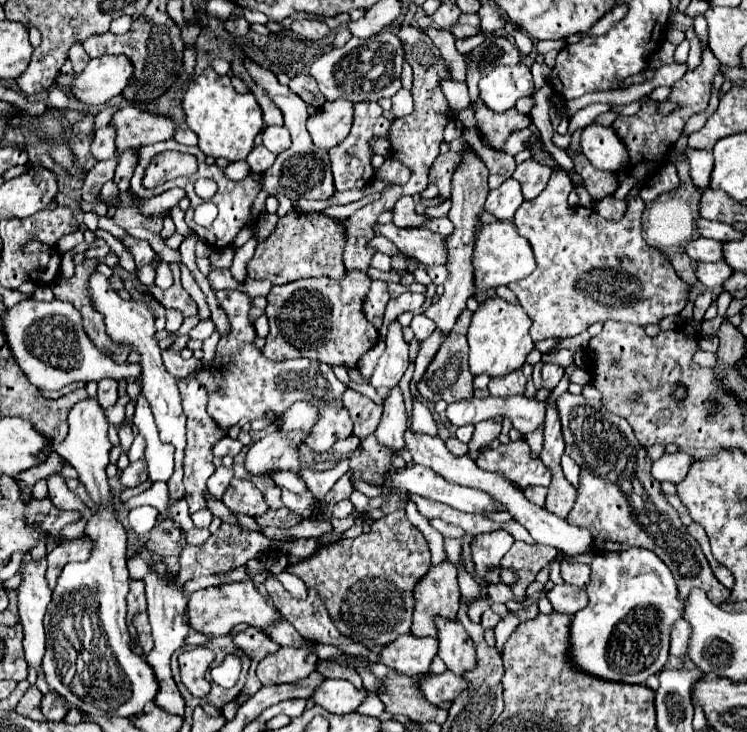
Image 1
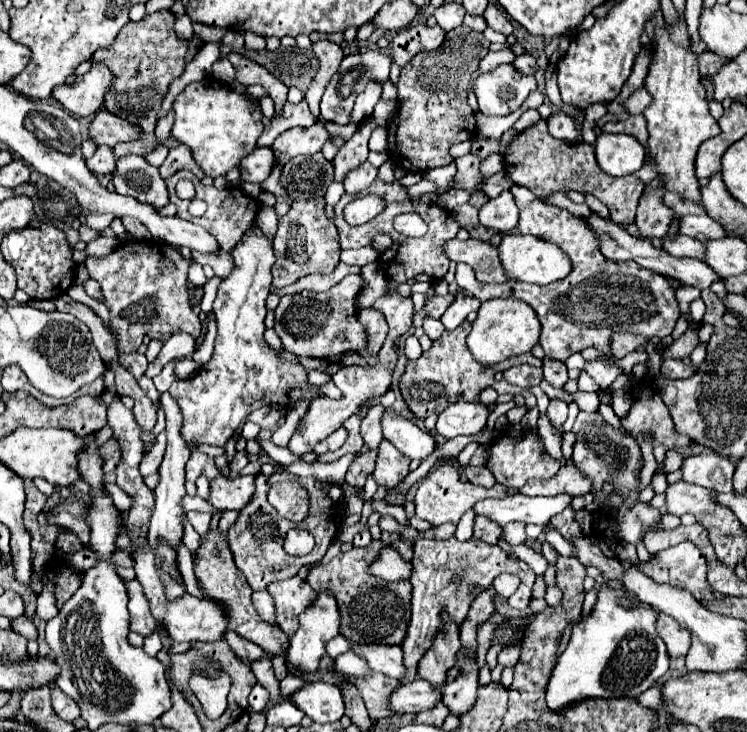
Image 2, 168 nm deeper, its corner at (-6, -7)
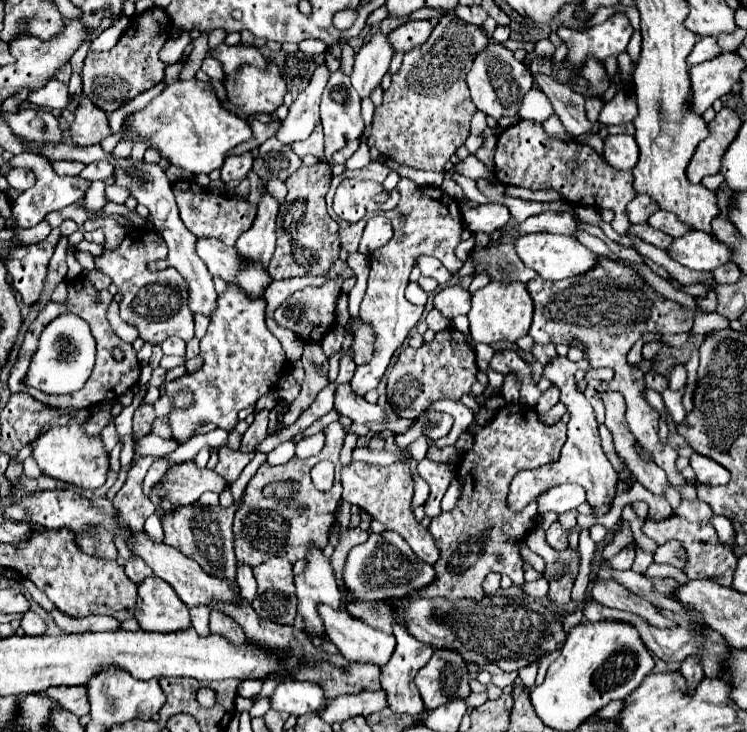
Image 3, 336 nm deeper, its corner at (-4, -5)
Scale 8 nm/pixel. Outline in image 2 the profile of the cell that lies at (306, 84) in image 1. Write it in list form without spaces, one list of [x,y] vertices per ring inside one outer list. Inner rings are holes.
[[[287,102],[283,106],[281,116],[273,116],[271,124],[265,126],[263,136],[259,136],[259,140],[257,140],[257,146],[271,146],[281,132],[285,132],[293,126],[307,128],[311,124],[315,124],[315,118],[311,116],[311,112],[307,112],[307,104],[301,104],[301,102],[299,104],[289,104]]]

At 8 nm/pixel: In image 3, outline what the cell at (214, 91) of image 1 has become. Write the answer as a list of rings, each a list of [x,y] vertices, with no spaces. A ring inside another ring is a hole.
[[[191,78],[167,86],[145,110],[131,114],[129,128],[123,138],[131,142],[149,140],[151,146],[159,148],[161,156],[167,158],[169,164],[181,166],[193,174],[211,174],[223,166],[227,152],[249,140],[251,134],[253,130],[243,118],[237,118],[237,114],[223,108],[211,82]]]

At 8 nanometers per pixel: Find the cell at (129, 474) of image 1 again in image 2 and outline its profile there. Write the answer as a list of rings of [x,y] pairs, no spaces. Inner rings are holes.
[[[164,432],[157,436],[157,442],[155,442],[155,446],[153,446],[153,450],[147,454],[147,456],[143,456],[143,460],[141,460],[141,474],[143,476],[149,476],[149,474],[155,474],[157,470],[159,470],[159,466],[161,466],[161,460],[163,460],[163,454],[165,454],[166,448],[166,435]]]

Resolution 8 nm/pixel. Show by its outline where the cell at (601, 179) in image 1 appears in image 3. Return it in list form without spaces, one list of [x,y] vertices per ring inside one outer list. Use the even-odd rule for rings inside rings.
[[[521,120],[515,126],[505,128],[497,140],[495,178],[505,186],[515,184],[515,186],[523,186],[529,190],[549,190],[551,188],[551,190],[557,190],[563,196],[563,200],[573,202],[573,204],[585,204],[585,206],[593,206],[593,208],[609,208],[615,212],[615,218],[611,222],[613,230],[621,236],[627,236],[633,242],[633,248],[641,256],[645,256],[651,262],[655,262],[657,266],[665,268],[673,280],[677,280],[679,284],[699,284],[701,280],[713,280],[711,272],[687,270],[679,262],[673,262],[673,258],[669,258],[667,252],[663,252],[647,242],[641,242],[637,236],[629,234],[631,220],[627,216],[627,204],[633,200],[633,196],[637,196],[637,192],[633,192],[633,174],[629,170],[621,172],[621,170],[611,168],[591,146],[551,138],[545,134],[545,130],[539,122]]]

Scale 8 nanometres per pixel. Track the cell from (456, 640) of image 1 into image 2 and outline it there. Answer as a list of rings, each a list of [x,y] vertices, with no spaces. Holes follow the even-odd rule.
[[[461,650],[457,656],[457,662],[463,664],[463,674],[459,678],[455,678],[453,682],[447,682],[443,686],[443,704],[449,708],[449,712],[453,716],[463,716],[467,714],[473,704],[477,702],[477,662],[475,660],[467,660],[465,652]]]

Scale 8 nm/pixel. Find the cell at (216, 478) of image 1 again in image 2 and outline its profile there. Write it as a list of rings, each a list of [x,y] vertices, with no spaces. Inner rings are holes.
[[[241,450],[241,452],[235,454],[235,458],[233,458],[231,464],[229,464],[229,466],[231,466],[231,476],[237,476],[237,474],[249,464],[249,458],[247,458],[247,456],[249,456],[247,450]]]

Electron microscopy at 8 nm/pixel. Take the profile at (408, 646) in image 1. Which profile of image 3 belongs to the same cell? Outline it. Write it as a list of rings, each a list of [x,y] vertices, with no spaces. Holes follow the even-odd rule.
[[[319,606],[319,614],[325,624],[325,634],[339,648],[339,652],[349,662],[365,662],[385,666],[395,650],[395,638],[381,634],[379,630],[355,620],[347,610],[333,610],[329,606]]]

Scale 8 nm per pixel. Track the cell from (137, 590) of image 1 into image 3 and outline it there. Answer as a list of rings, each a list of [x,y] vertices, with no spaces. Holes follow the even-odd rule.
[[[157,576],[139,584],[135,618],[145,632],[173,632],[191,626],[189,608],[173,594],[173,588]]]

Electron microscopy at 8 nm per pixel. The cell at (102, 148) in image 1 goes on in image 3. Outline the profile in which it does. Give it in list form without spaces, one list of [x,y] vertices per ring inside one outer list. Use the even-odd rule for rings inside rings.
[[[91,162],[83,168],[81,176],[95,182],[95,180],[107,180],[113,174],[113,166],[109,162]]]

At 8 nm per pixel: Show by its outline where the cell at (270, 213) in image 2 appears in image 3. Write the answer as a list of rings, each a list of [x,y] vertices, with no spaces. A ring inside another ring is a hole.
[[[271,180],[271,182],[267,182],[267,190],[269,190],[269,194],[271,194],[277,202],[283,202],[283,200],[285,200],[287,188],[285,188],[285,184],[283,184],[281,180]]]

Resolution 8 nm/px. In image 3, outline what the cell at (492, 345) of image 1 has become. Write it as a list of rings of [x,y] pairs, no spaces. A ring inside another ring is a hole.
[[[489,282],[485,288],[477,290],[471,296],[471,310],[469,310],[469,332],[473,342],[481,344],[495,344],[495,342],[517,342],[519,338],[527,336],[531,318],[533,318],[533,302],[525,288],[525,284],[499,284]]]

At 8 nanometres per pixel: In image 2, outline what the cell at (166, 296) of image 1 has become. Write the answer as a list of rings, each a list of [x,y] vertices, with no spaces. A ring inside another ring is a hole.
[[[123,242],[111,254],[97,258],[89,256],[85,260],[89,276],[101,284],[105,304],[109,306],[113,318],[111,326],[119,336],[121,352],[135,352],[141,346],[149,328],[165,330],[165,334],[187,332],[193,338],[201,334],[201,320],[187,304],[187,270],[189,260],[179,248],[171,244],[149,244],[149,242]]]

